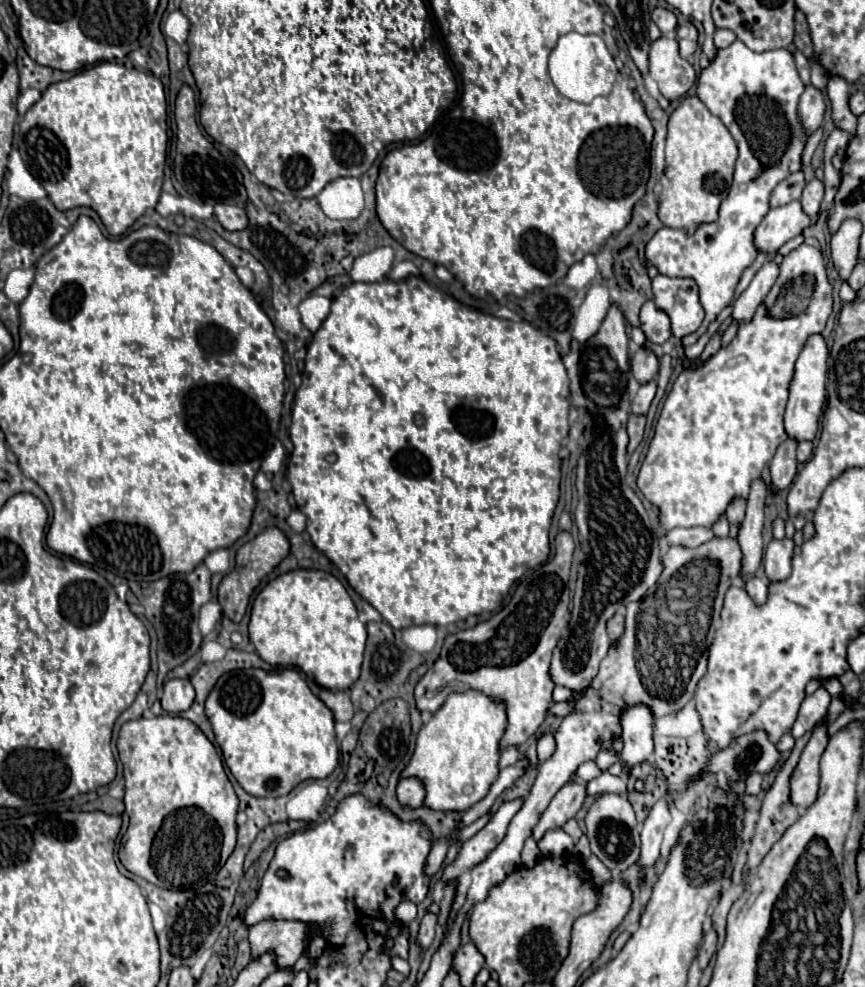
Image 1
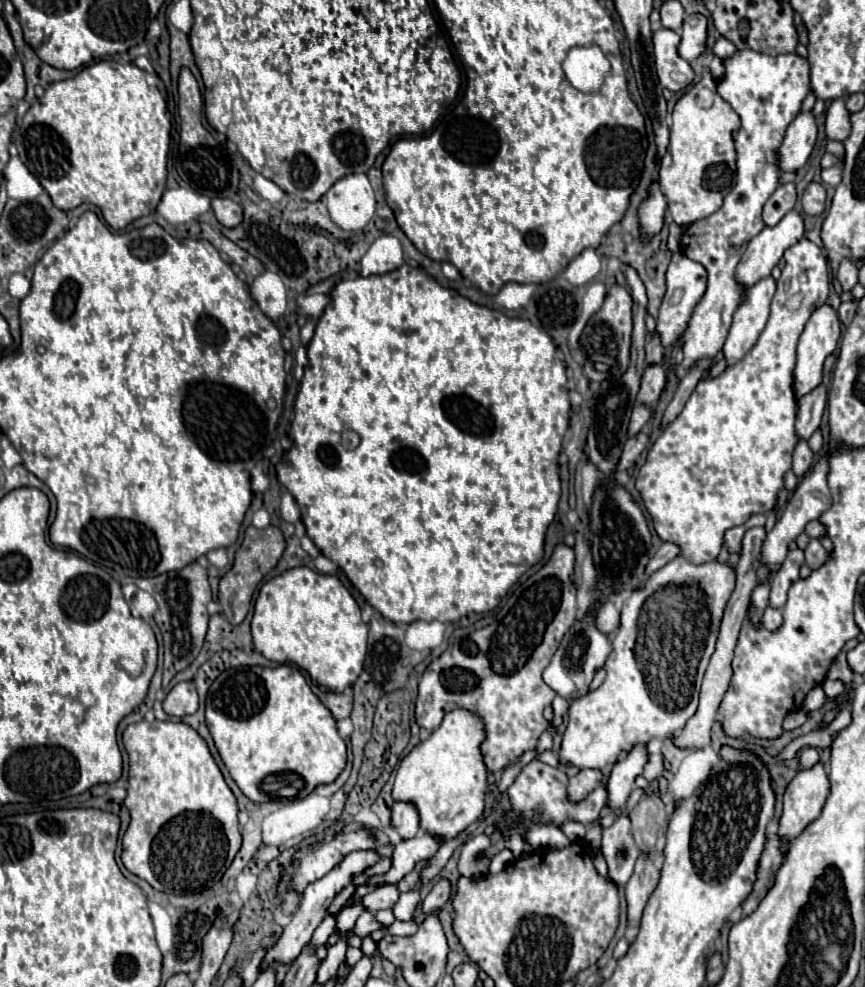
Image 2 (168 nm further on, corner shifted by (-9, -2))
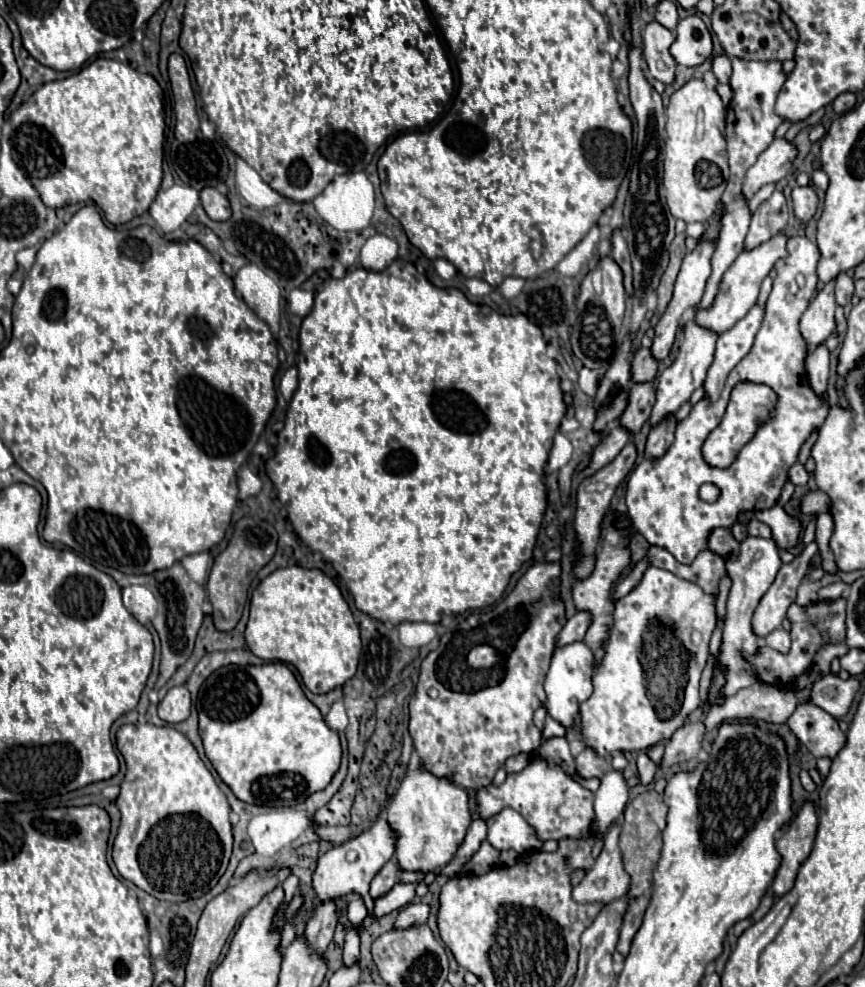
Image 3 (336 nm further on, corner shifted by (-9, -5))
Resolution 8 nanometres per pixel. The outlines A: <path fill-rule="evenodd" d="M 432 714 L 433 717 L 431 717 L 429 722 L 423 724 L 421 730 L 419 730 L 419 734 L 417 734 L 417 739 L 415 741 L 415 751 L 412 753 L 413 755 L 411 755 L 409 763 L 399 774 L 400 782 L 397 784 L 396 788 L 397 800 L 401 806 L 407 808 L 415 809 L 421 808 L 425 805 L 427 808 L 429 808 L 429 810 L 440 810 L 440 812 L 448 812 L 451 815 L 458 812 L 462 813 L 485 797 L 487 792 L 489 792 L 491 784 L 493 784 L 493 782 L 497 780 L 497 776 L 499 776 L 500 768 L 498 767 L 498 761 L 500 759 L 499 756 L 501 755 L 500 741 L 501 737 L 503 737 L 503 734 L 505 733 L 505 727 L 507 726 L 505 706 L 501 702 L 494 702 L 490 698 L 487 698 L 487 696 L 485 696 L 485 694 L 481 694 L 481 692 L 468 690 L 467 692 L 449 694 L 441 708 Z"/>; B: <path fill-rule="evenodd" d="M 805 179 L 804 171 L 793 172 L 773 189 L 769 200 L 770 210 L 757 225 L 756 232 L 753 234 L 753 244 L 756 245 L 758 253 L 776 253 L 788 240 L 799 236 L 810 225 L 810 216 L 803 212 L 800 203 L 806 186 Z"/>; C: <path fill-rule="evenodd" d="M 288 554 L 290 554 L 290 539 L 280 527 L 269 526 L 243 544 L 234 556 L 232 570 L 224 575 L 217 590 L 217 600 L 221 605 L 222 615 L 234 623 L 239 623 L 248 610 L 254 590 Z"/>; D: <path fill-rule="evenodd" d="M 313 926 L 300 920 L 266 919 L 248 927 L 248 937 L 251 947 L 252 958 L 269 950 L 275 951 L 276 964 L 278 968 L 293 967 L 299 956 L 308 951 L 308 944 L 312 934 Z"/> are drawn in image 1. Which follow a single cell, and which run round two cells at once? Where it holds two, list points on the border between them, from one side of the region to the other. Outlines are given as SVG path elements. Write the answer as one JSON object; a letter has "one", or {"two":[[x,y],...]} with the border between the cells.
{"A":{"two":[[400,779],[415,777],[423,785],[424,804]]},"B":{"two":[[799,201],[795,199],[783,205],[770,208]]},"C":"one","D":"one"}

